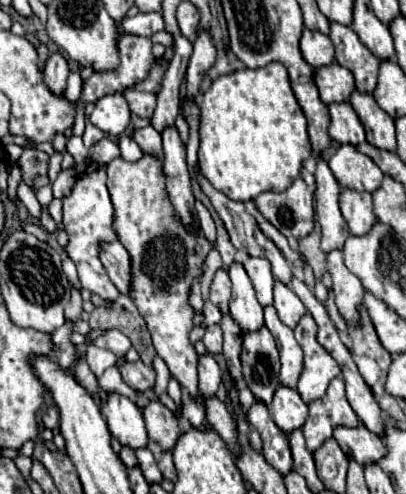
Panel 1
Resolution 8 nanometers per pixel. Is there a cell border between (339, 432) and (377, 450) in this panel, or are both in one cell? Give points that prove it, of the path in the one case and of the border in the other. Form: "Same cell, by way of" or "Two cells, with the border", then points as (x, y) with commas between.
Same cell, by way of (358, 447)

